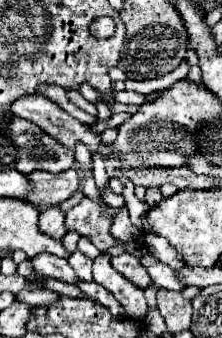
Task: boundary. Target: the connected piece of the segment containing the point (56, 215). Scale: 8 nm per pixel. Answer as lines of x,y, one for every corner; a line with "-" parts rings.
51,206
39,214
39,230
55,240
61,240
67,234
63,218
65,214
59,210
59,206

